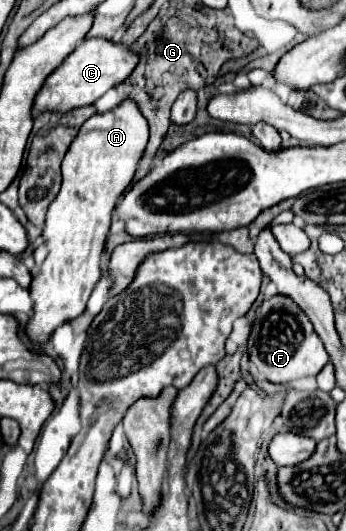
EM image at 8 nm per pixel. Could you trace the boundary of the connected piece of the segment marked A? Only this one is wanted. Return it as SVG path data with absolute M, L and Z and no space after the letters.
M123 101L113 111L97 113L89 121L85 121L79 131L79 137L71 143L71 147L63 159L63 167L61 167L63 169L61 191L55 197L55 201L49 205L49 211L47 211L47 221L45 221L45 229L43 229L45 243L39 245L33 253L35 267L31 269L33 283L31 283L29 291L31 291L31 299L33 299L35 307L33 307L31 321L27 325L27 335L33 343L43 345L61 323L65 323L67 319L75 319L85 311L91 289L101 277L99 259L105 249L107 231L111 227L111 213L117 205L117 199L123 195L123 191L129 187L129 183L135 175L137 163L147 145L147 137L149 137L149 127L145 123L145 117L141 115L141 111L137 111L137 107L133 107L133 103Z

